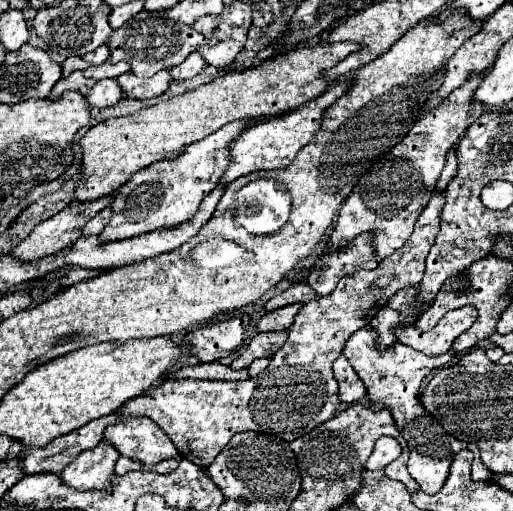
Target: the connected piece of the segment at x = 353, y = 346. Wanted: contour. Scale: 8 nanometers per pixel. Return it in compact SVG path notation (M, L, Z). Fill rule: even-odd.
M362 327L360 331L356 331L344 345L344 355L350 359L350 365L354 367L354 371L358 373L358 377L364 381L366 385L366 397L372 405L382 403L386 409L390 409L394 423L398 427L398 431L402 433L402 437L408 443L410 449L410 459L408 459L408 471L412 475L412 479L420 485L420 489L428 495L434 495L442 489L446 477L448 477L448 469L452 463L452 455L456 455L456 451L468 447L474 453L474 461L472 461L472 481L486 481L492 477L492 473L484 467L484 463L480 461L480 449L474 443L464 443L458 441L456 437L448 435L442 425L428 415L428 411L424 409L422 401L420 401L420 385L424 381L424 377L436 369L436 367L444 367L448 365L456 353L448 351L440 357L428 357L400 341L396 341L392 347L388 349L378 349L376 345L378 341L378 333L372 327Z

